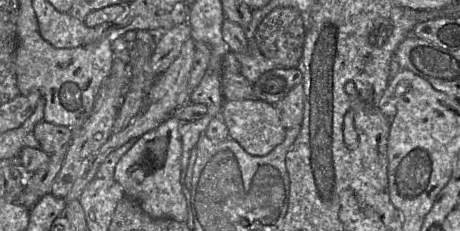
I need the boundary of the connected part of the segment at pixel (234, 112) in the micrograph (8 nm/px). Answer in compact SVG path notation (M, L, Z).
M226 100L221 116L229 131L229 138L235 140L249 154L263 156L282 143L286 128L282 125L275 105L257 100Z

